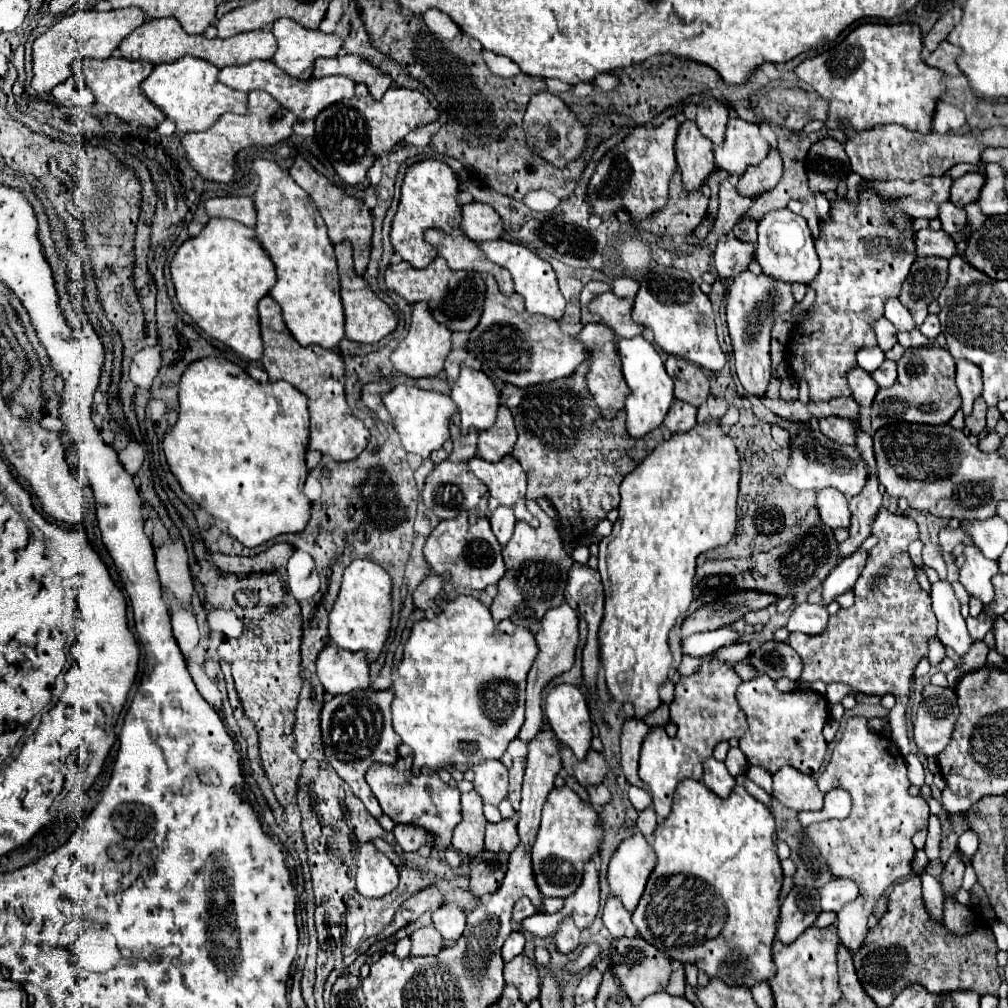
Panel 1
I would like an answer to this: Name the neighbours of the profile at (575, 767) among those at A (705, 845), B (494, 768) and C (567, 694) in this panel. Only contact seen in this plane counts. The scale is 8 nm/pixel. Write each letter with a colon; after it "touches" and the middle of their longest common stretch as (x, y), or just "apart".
A: apart
B: apart
C: touches (574, 753)

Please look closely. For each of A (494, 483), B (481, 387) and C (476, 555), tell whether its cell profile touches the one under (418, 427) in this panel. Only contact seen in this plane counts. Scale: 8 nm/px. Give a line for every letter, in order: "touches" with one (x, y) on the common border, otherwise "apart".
A: apart
B: touches (454, 402)
C: apart

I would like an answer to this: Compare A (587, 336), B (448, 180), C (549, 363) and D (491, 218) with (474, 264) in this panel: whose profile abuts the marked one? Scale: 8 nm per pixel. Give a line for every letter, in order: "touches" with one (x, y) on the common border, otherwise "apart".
A: apart
B: touches (439, 229)
C: touches (498, 285)
D: touches (468, 237)

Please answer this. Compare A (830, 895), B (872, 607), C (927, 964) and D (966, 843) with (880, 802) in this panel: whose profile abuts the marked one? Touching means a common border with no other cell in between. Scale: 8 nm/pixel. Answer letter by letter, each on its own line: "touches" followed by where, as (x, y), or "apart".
A: touches (855, 883)
B: touches (897, 747)
C: touches (863, 942)
D: apart

